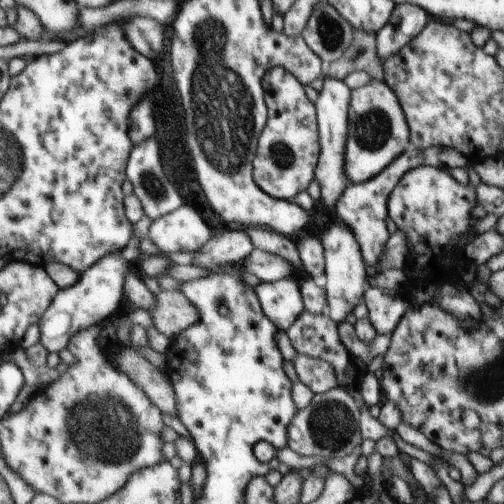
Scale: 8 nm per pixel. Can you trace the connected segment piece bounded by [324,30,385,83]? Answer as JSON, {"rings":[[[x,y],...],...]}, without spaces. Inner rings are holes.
{"rings":[[[355,30],[351,47],[338,60],[326,66],[324,75],[343,81],[348,74],[358,70],[364,70],[372,79],[385,83],[383,62],[377,55],[374,33]]]}

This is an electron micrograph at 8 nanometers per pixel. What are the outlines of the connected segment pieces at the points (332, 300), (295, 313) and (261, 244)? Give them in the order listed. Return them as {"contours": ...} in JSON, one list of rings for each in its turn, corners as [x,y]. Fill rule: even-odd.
{"contours":[[[[340,222],[333,223],[322,235],[321,243],[325,256],[325,275],[327,294],[328,316],[336,323],[340,324],[353,314],[354,308],[365,300],[364,293],[368,286],[367,275],[369,268],[366,266],[363,256],[352,231]]],[[[295,277],[260,283],[254,288],[264,314],[279,328],[287,331],[305,310]]],[[[247,227],[244,229],[256,249],[285,258],[295,266],[296,276],[306,276],[302,270],[298,242],[268,227]]]]}

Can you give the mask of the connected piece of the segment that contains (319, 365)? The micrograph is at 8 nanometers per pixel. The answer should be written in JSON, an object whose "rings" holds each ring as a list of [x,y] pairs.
{"rings":[[[298,354],[293,365],[301,383],[305,384],[314,395],[324,394],[339,386],[335,368],[324,359]]]}

